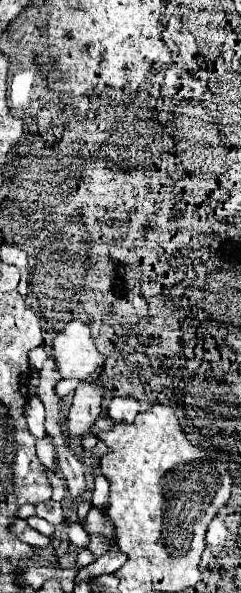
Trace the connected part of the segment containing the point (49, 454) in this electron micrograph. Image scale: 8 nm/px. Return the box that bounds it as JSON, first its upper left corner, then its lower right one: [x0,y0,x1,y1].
[37,440,57,470]

